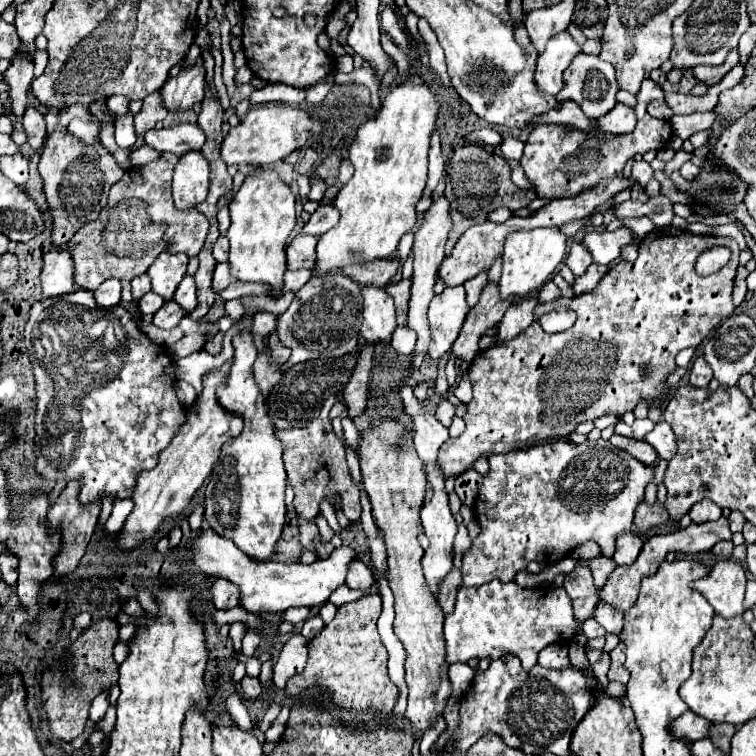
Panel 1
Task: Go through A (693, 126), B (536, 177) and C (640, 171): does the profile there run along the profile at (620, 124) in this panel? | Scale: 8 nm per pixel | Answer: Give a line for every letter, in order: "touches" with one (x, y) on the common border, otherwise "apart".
A: apart
B: touches (617, 133)
C: apart

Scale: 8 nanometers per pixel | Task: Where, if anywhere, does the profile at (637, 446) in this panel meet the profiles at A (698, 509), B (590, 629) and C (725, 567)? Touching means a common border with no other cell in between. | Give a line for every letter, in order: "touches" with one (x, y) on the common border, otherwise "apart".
A: apart
B: apart
C: apart

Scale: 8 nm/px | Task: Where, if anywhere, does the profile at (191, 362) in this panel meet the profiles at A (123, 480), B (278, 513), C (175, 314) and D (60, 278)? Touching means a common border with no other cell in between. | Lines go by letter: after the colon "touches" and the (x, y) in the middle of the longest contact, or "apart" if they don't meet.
A: touches (174, 370)
B: touches (234, 337)
C: apart
D: apart

